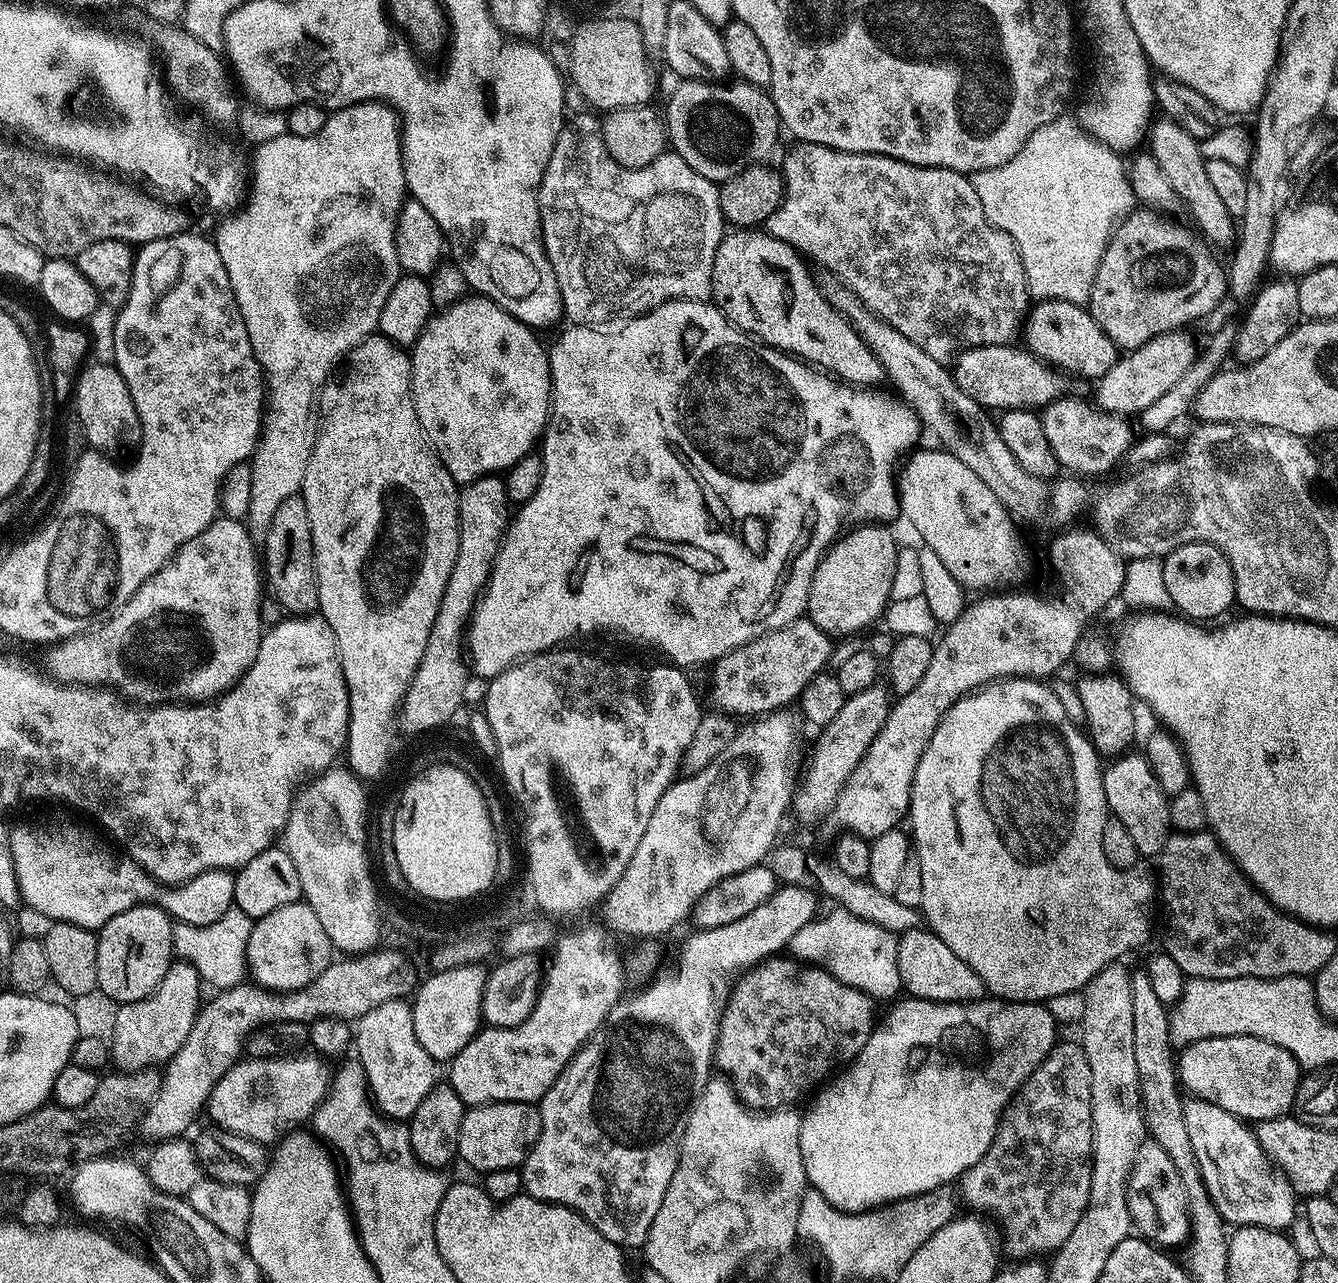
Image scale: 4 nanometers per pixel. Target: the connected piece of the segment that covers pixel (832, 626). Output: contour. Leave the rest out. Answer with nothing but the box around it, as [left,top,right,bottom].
[806,522,898,636]

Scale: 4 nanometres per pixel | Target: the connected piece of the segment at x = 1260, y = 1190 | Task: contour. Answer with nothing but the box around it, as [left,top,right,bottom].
[1183,1096,1298,1231]

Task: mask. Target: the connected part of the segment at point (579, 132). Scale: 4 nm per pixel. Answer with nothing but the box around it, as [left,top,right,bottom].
[538,111,726,328]

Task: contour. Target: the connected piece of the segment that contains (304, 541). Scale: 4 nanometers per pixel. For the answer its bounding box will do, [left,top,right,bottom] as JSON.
[262,495,319,616]

